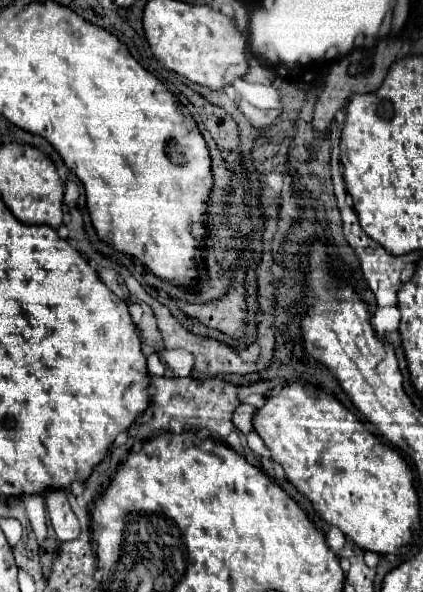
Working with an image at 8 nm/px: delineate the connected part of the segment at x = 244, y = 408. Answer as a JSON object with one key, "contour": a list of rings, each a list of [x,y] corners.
{"contour":[[[241,403],[235,411],[233,411],[233,423],[241,433],[247,433],[253,429],[251,425],[251,417],[255,413],[255,407],[251,407],[249,403]]]}

